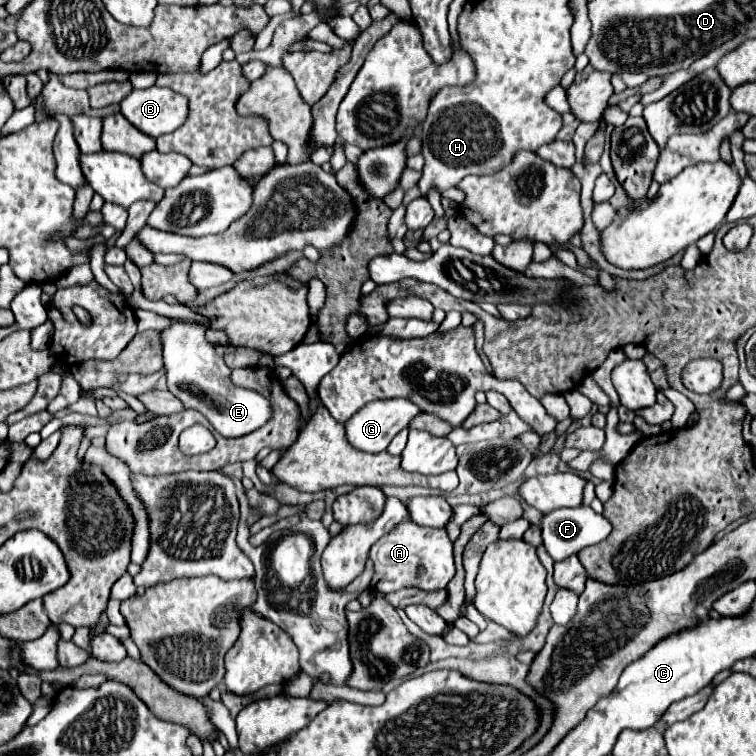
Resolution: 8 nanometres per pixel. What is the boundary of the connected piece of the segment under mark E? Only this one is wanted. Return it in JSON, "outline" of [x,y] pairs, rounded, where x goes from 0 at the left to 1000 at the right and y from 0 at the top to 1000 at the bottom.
{"outline":[[[230,425],[212,438],[217,456],[217,485],[222,496],[222,517],[243,530],[249,541],[262,541],[294,578],[320,578],[347,565],[357,554],[357,533],[333,515],[307,509],[304,488],[272,451],[275,430]]]}

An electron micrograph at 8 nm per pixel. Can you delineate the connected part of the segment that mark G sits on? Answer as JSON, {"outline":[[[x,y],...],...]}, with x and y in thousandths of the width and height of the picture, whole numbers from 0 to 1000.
{"outline":[[[508,528],[508,530],[492,530],[487,536],[481,536],[471,549],[466,549],[458,560],[458,578],[460,583],[476,594],[476,597],[489,597],[489,599],[500,599],[508,597],[516,583],[542,560],[545,552],[550,552],[556,546],[556,541],[550,536],[545,536],[537,528]]]}

